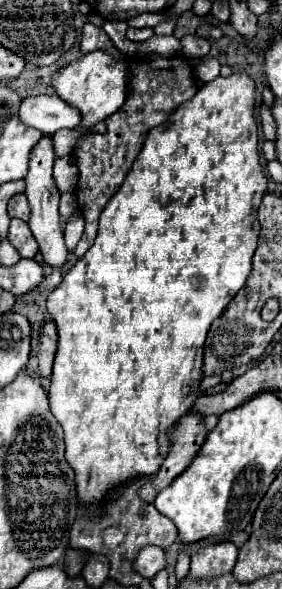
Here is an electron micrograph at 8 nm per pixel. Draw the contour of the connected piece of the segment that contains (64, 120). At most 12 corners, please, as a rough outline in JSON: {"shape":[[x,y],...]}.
{"shape":[[30,96],[20,120],[52,136],[80,112],[60,96]]}

